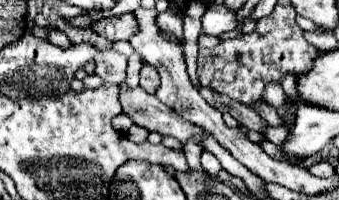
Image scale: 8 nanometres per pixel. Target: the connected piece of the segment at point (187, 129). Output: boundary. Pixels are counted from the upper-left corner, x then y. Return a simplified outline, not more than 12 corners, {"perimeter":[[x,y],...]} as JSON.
{"perimeter":[[122,82],[122,112],[162,136],[202,144],[202,128],[140,86]]}

